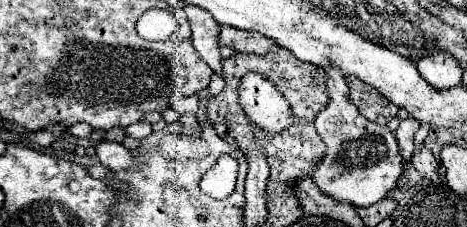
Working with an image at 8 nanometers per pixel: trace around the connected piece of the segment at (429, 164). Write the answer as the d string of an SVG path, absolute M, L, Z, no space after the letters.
M424 145L416 147L416 151L412 153L412 159L410 161L412 161L412 165L414 165L416 171L424 173L434 183L440 183L440 177L436 173L438 171L438 163L436 163L436 159L434 159L434 155L432 155L430 149L426 149Z

